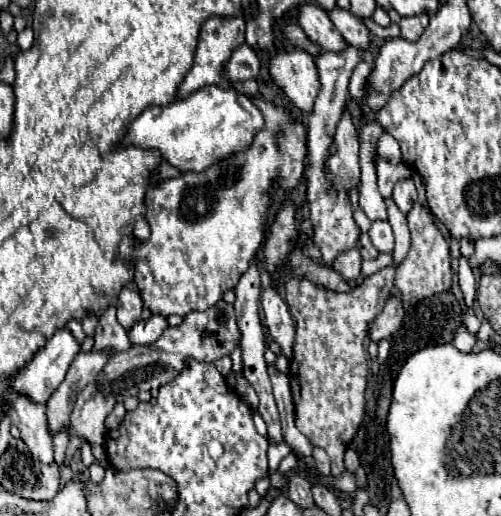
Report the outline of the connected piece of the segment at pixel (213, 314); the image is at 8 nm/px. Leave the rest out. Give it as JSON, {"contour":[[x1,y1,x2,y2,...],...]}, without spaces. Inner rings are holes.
{"contour":[[226,301,216,303,216,307,210,307,208,311,192,311,184,317,184,321,178,327,166,327,164,333,158,337,158,341,150,345,132,345,128,351,118,351,112,355,106,363,106,367,98,373,94,383,88,383,78,399,76,407,72,411,72,423,68,431,60,431,60,435,54,435,54,459,58,467,64,467,66,459,66,445,72,433,78,433,84,437,90,445,104,443,106,427,104,419,112,411,116,403,122,403,126,397,132,397,140,391,140,385,144,383,144,391,160,389,162,385,174,381,176,375,182,373,188,359,196,359,200,363,212,363,224,355,230,355,234,347,240,347,240,329,236,325,234,307]]}

